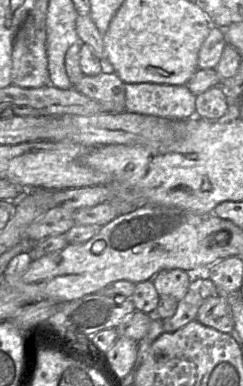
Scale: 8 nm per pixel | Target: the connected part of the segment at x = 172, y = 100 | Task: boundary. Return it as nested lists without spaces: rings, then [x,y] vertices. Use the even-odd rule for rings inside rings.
[[[125,84],[125,111],[130,113],[186,120],[196,117],[195,100],[187,85]]]

